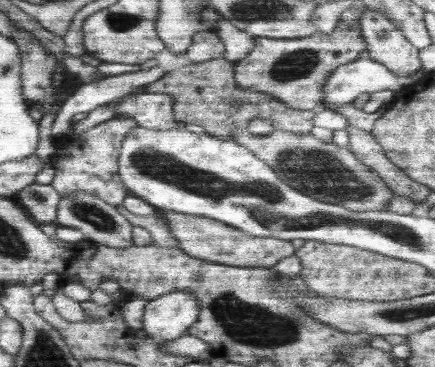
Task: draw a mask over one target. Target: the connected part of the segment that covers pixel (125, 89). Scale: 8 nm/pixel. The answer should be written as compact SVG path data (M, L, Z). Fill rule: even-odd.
M156 66L140 72L107 75L104 80L84 81L71 91L56 113L52 125L54 138L70 130L74 114L90 112L102 104L108 105L113 100L130 94L135 88L156 82L164 73L168 73L166 69Z

